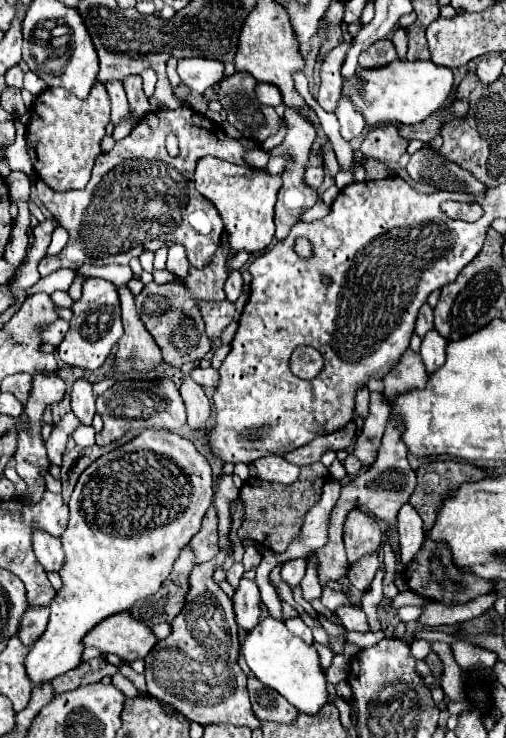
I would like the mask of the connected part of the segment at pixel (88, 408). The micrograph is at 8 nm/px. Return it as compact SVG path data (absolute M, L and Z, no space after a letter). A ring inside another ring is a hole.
M76 380L72 386L72 412L84 426L92 426L92 416L96 414L94 408L94 394L92 384L86 380Z

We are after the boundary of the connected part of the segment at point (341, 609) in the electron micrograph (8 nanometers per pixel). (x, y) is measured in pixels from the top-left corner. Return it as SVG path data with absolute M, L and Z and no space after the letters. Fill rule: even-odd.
M342 604L342 606L338 606L336 616L338 616L340 622L346 626L346 630L366 632L366 628L368 628L366 614L364 614L362 608L356 606L356 604Z

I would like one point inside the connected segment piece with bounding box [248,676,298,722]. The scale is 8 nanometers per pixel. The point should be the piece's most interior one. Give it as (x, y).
(267, 705)

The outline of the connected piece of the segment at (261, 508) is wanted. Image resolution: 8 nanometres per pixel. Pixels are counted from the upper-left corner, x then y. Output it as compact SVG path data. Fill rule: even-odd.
M322 462L300 468L300 476L294 484L284 486L276 482L266 482L260 478L248 478L240 490L246 504L244 524L238 530L240 538L252 538L254 542L270 548L272 552L284 552L292 540L300 536L306 512L320 500L322 486L328 480L328 468Z

